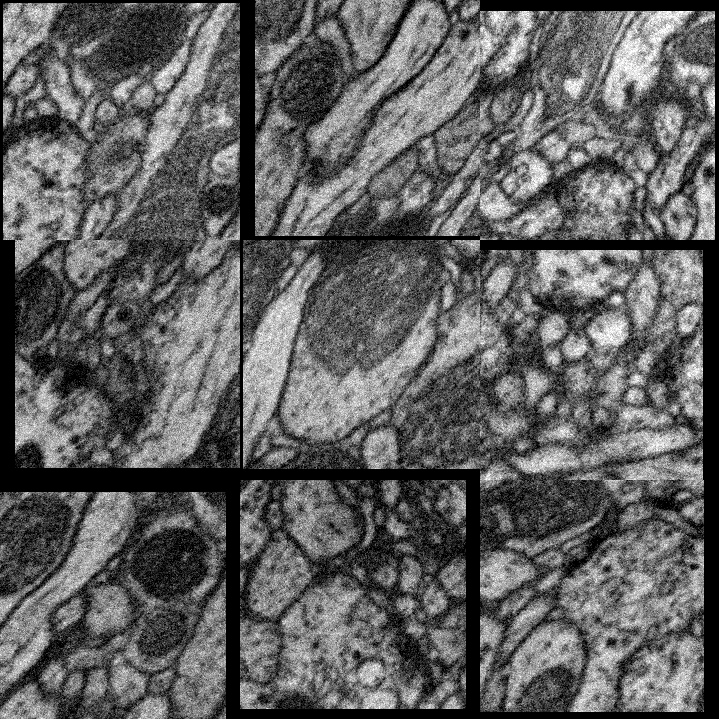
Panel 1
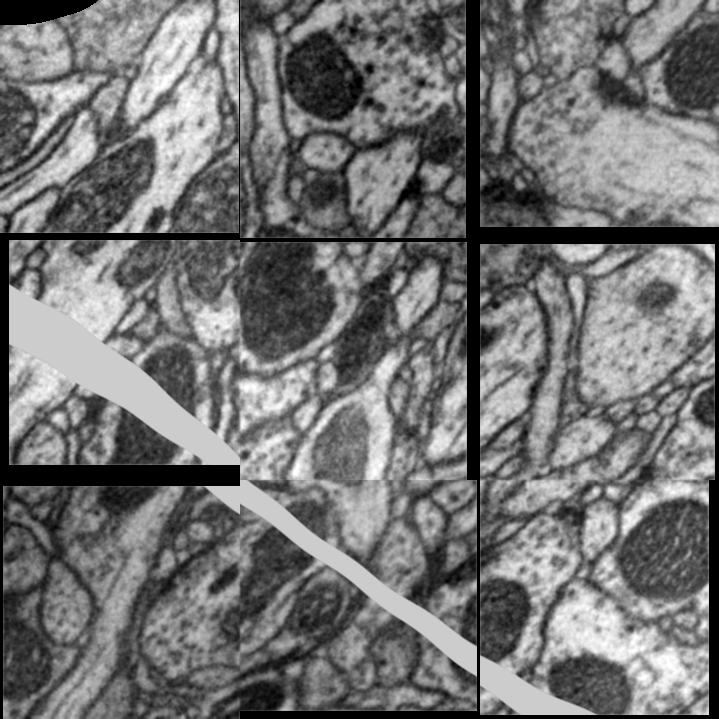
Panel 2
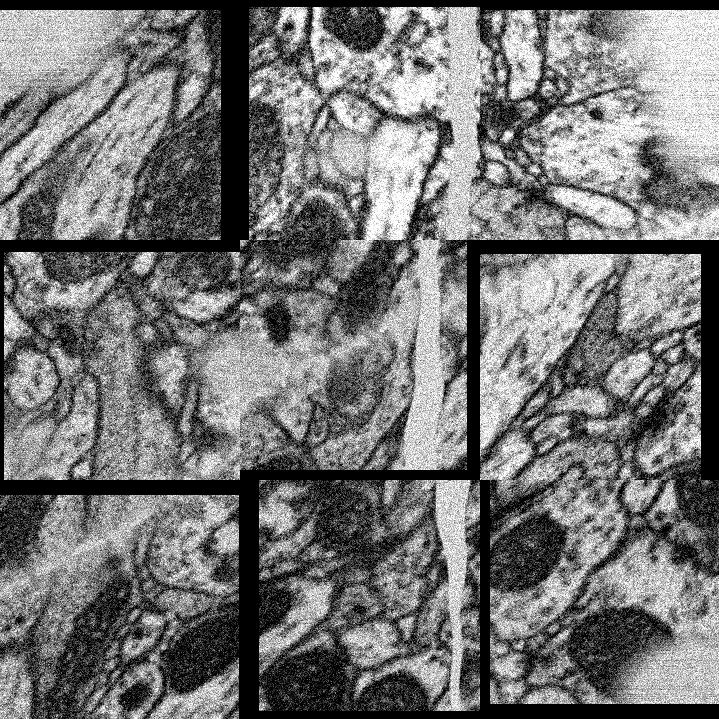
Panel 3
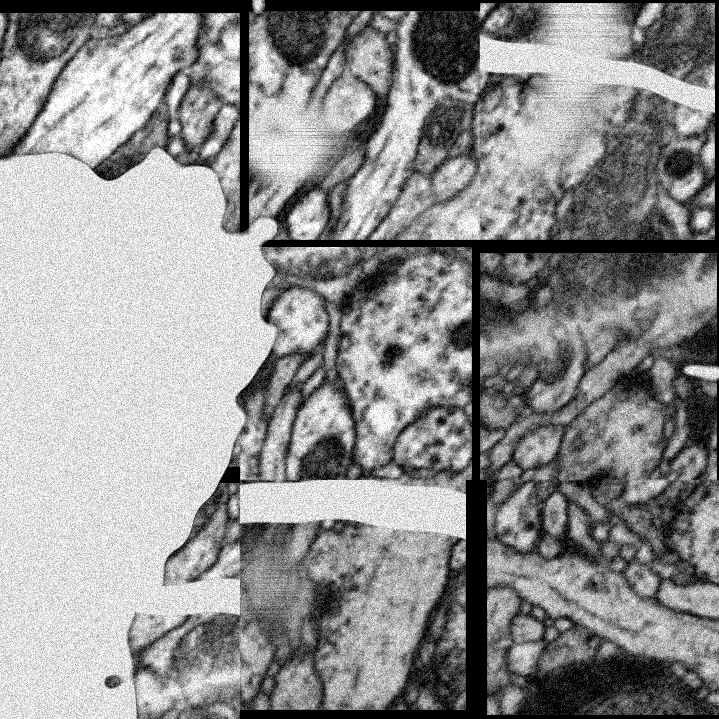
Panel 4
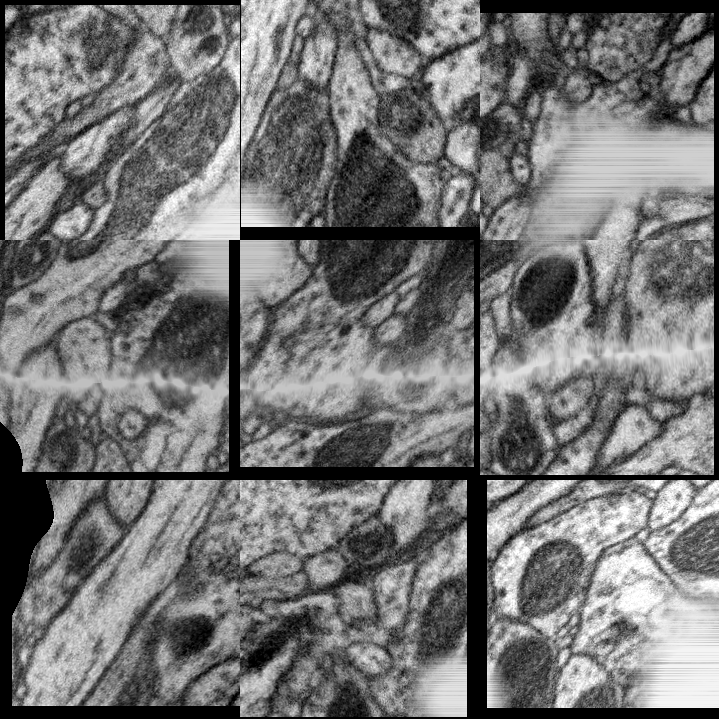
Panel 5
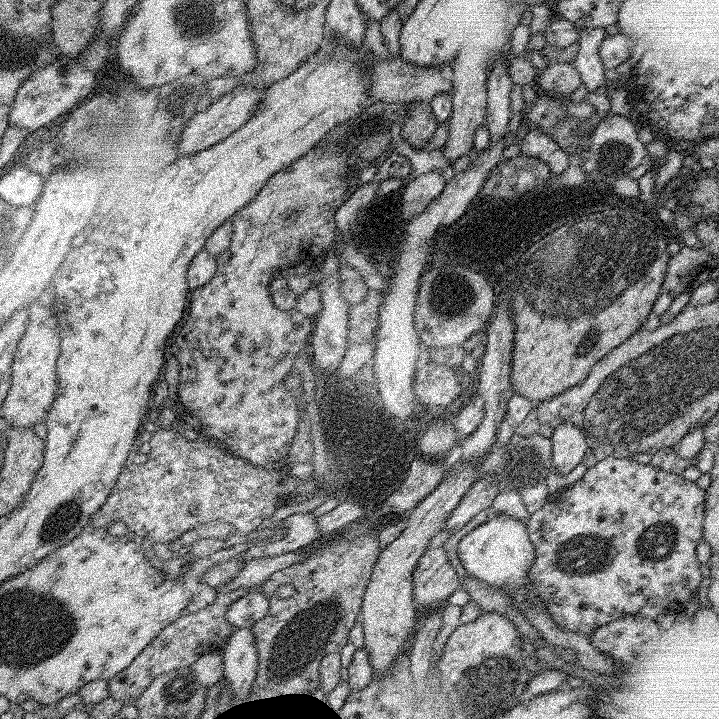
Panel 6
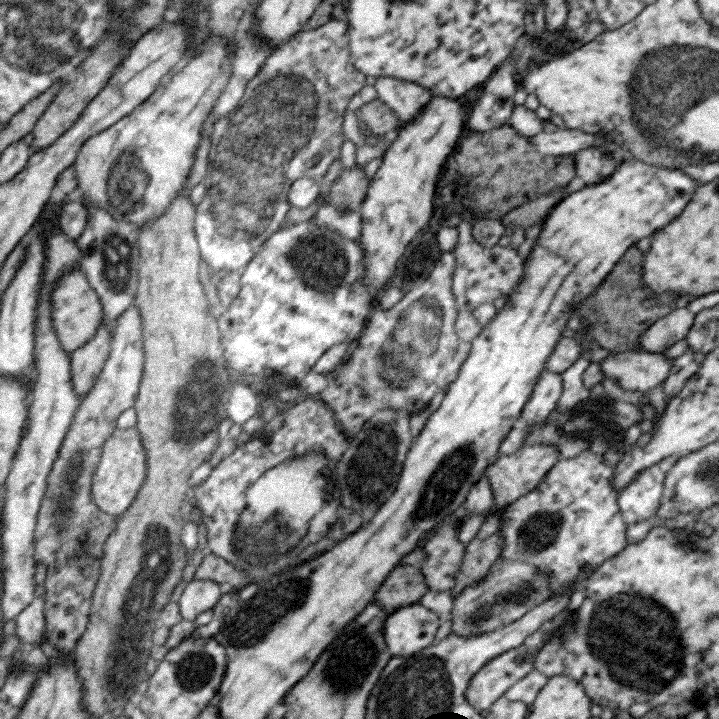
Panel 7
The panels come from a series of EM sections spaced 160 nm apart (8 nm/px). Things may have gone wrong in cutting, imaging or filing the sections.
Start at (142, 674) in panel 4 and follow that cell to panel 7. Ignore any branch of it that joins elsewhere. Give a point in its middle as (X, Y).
(639, 502)

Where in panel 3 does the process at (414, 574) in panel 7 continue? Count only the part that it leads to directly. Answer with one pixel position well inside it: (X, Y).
(358, 602)

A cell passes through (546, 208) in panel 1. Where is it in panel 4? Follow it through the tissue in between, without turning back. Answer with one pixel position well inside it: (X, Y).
(542, 479)

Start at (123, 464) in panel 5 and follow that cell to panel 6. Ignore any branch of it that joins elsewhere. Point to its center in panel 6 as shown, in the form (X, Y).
(24, 452)

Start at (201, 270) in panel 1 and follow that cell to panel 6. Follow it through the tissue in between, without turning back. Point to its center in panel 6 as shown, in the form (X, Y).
(225, 117)

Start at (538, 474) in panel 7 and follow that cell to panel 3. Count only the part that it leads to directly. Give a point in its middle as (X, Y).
(540, 477)

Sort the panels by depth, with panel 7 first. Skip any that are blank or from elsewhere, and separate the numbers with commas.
7, 3, 2, 5, 6, 4, 1

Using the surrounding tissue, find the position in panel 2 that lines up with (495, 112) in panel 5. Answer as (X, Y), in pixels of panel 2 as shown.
(432, 143)

